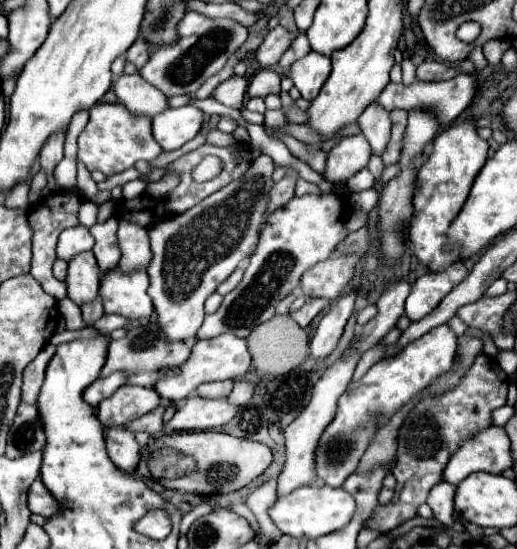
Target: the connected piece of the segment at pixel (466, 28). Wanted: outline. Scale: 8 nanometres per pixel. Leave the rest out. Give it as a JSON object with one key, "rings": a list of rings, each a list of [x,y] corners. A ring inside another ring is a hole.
{"rings":[[[468,21],[463,23],[457,30],[457,37],[467,44],[473,43],[481,32],[481,27],[478,23]]]}

